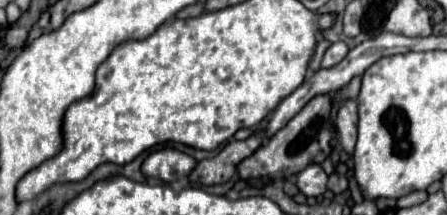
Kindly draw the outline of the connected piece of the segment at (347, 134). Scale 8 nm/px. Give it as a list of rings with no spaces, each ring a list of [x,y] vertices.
[[[347,99],[337,113],[337,133],[343,151],[353,155],[357,143],[357,103],[353,99]]]

